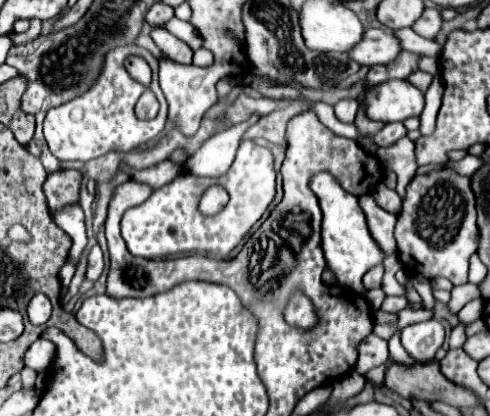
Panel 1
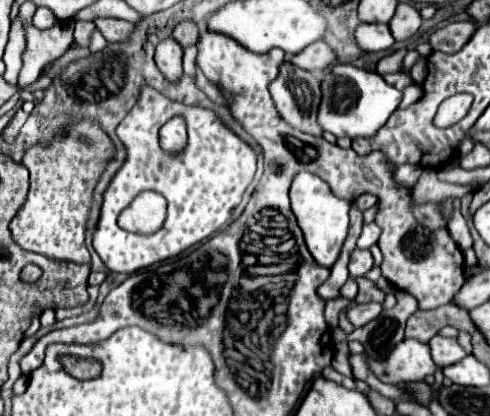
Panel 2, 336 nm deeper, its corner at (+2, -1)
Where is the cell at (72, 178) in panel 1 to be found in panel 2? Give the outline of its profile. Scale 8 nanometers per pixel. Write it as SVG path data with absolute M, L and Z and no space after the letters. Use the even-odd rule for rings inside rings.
M80 121L70 127L66 137L54 141L48 149L36 145L26 151L22 163L30 171L30 191L10 223L14 241L26 249L60 261L88 263L90 253L84 243L84 229L92 191L104 171L114 147L98 123Z

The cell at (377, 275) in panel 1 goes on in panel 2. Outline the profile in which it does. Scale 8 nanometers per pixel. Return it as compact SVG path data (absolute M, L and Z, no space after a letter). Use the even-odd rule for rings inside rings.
M362 249L352 251L352 255L350 255L350 277L366 275L372 267L374 267L374 259L372 259L370 251L362 251Z

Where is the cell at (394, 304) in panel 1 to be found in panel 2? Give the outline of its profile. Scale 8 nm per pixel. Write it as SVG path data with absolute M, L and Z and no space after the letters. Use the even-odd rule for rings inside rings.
M362 303L362 305L352 305L348 309L348 319L354 327L366 325L368 321L376 319L382 313L382 305L380 303Z

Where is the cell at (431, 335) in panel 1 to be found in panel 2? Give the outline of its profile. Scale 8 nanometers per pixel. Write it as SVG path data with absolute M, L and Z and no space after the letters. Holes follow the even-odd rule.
M404 339L398 343L386 361L368 361L370 369L384 383L422 381L426 375L432 375L436 371L436 365L430 357L430 347L414 339Z

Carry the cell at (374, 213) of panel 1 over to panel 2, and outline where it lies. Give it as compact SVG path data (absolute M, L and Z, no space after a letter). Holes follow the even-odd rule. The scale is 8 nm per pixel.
M366 223L364 227L362 227L362 235L358 237L358 249L370 249L376 241L378 241L378 237L380 237L380 227L378 227L378 223Z

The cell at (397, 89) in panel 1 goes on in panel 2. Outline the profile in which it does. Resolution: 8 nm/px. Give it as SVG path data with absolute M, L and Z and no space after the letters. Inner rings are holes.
M340 63L322 77L322 103L318 111L318 123L324 131L334 133L336 137L372 137L398 109L400 101L402 91L388 85L378 73Z

